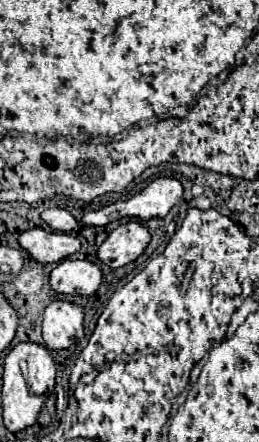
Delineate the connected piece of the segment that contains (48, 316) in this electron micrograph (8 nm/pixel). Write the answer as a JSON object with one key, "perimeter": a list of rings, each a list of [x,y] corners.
{"perimeter":[[[56,300],[50,302],[44,310],[42,320],[42,338],[48,350],[60,350],[72,346],[82,334],[84,312],[78,304]]]}

